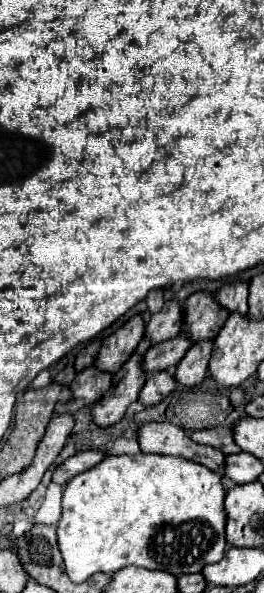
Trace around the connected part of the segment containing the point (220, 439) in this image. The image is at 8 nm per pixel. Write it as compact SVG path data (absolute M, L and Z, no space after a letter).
M211 427L211 429L199 429L199 431L193 431L193 433L191 433L191 439L193 439L195 443L201 443L201 445L209 445L209 447L221 449L223 453L225 453L225 451L241 453L239 445L235 445L233 429L231 429L231 427Z

